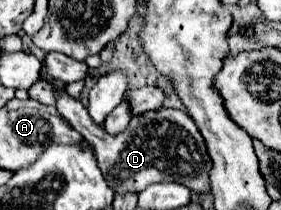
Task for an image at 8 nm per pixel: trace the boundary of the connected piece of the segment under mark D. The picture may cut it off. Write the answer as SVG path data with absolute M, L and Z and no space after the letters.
M49 81L57 89L57 111L65 117L95 151L97 165L115 193L141 193L145 187L163 181L175 181L187 185L191 191L209 193L209 171L211 159L207 155L205 141L197 131L197 125L185 111L177 109L157 109L143 115L131 117L127 129L115 137L107 135L103 127L93 125L93 119L87 115L87 109L75 101L61 81Z

